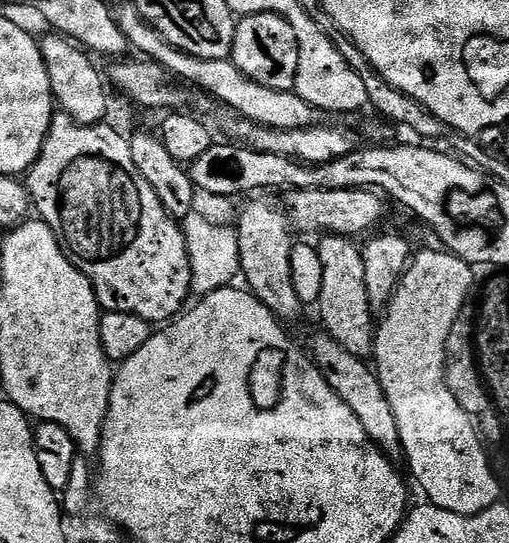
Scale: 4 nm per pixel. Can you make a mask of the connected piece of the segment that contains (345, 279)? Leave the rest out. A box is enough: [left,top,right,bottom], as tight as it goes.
[318,234,377,360]

